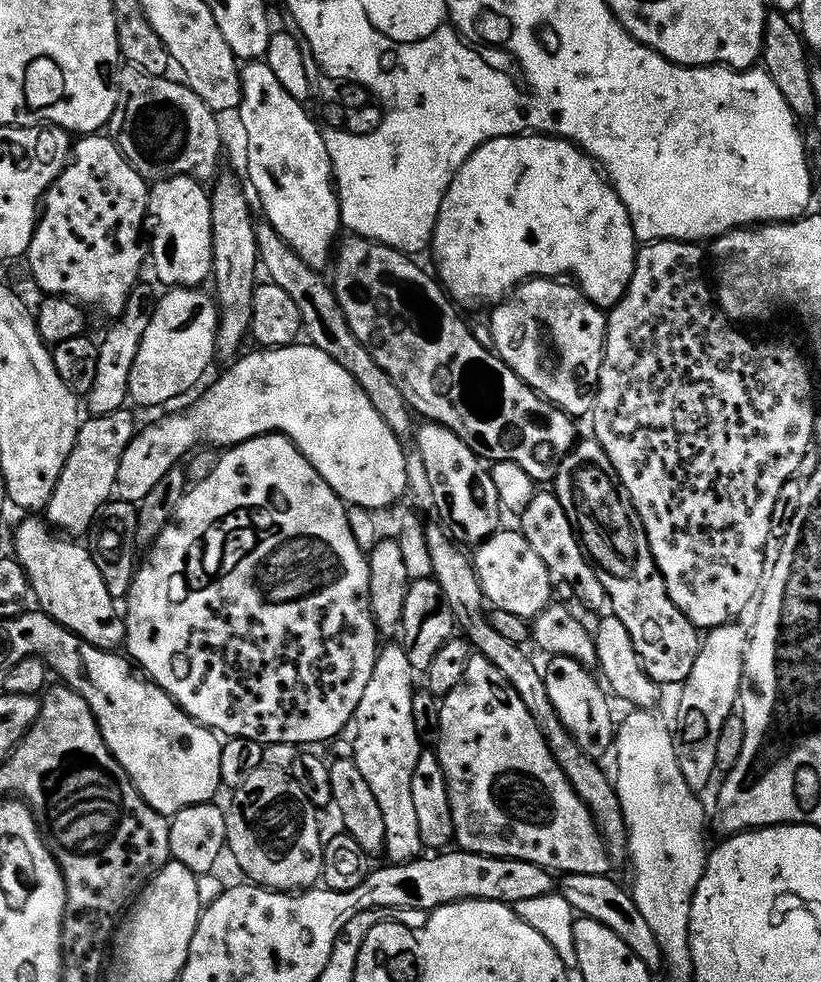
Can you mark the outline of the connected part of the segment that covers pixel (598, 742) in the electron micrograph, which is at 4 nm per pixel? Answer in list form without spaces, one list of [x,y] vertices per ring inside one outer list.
[[[554,656],[547,662],[549,664],[543,665],[542,668],[546,694],[550,694],[550,702],[554,704],[554,710],[558,712],[562,726],[588,756],[601,758],[600,756],[606,755],[607,752],[609,755],[614,744],[614,720],[612,724],[612,708],[604,697],[605,689],[601,681],[596,681],[589,669],[583,668],[578,661],[569,656]]]

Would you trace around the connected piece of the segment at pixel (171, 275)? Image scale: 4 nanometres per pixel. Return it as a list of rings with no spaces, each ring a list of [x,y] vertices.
[[[166,176],[151,185],[148,194],[146,228],[152,231],[150,264],[156,267],[156,276],[162,283],[174,288],[200,288],[204,279],[212,276],[212,198],[209,189],[191,176]]]

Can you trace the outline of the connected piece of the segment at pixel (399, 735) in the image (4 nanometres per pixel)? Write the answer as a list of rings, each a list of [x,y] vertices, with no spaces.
[[[388,642],[388,644],[379,649],[378,655],[376,657],[376,665],[374,666],[374,674],[370,674],[370,682],[366,685],[366,691],[362,694],[362,702],[358,702],[358,710],[356,711],[356,715],[354,717],[354,729],[356,728],[356,745],[354,745],[354,752],[360,756],[360,761],[356,764],[359,770],[362,772],[364,778],[366,778],[366,783],[370,786],[370,790],[372,790],[374,797],[378,802],[378,806],[380,806],[380,810],[382,810],[382,818],[384,818],[385,824],[385,846],[386,846],[386,854],[393,863],[407,863],[409,860],[413,860],[416,857],[421,855],[423,851],[423,844],[421,842],[421,831],[418,830],[418,814],[415,812],[414,807],[414,790],[412,787],[414,786],[414,770],[418,766],[418,758],[420,757],[422,751],[422,743],[420,740],[420,736],[418,734],[418,729],[414,724],[414,698],[415,694],[418,691],[418,685],[416,685],[416,676],[414,673],[414,665],[409,656],[409,649],[405,647],[403,643],[400,644],[392,644],[396,642]]]

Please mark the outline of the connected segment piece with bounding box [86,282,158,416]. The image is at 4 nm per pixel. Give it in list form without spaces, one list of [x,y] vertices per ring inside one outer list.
[[[144,282],[137,283],[128,296],[124,312],[115,317],[113,324],[116,325],[105,334],[104,341],[99,341],[98,372],[94,374],[94,384],[86,393],[86,408],[87,411],[89,408],[92,416],[119,412],[129,403],[130,370],[134,368],[134,358],[138,358],[138,346],[146,334],[146,326],[150,324],[157,299],[157,293],[152,293]]]

